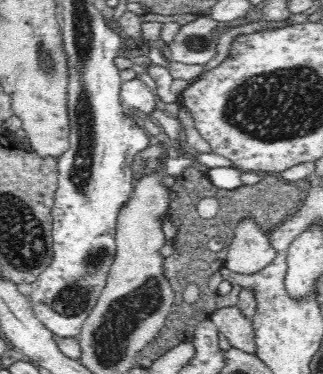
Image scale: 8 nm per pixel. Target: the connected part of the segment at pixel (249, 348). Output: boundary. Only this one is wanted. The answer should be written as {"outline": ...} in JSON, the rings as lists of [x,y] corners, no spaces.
{"outline":[[[224,307],[221,311],[214,312],[209,317],[219,328],[219,332],[226,336],[231,346],[255,354],[257,346],[254,342],[252,321],[238,312],[238,307]]]}

